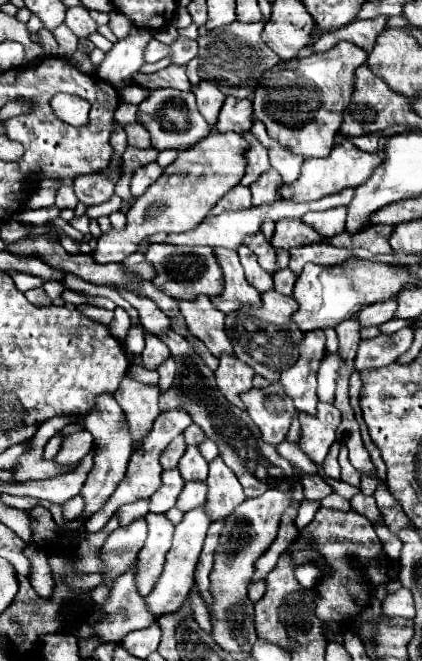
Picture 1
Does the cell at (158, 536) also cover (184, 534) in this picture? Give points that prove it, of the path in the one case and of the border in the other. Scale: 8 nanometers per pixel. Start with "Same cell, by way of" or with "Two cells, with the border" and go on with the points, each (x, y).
Two cells, with the border (144, 598), (151, 593), (163, 572), (167, 551), (169, 551), (172, 545), (175, 526)

